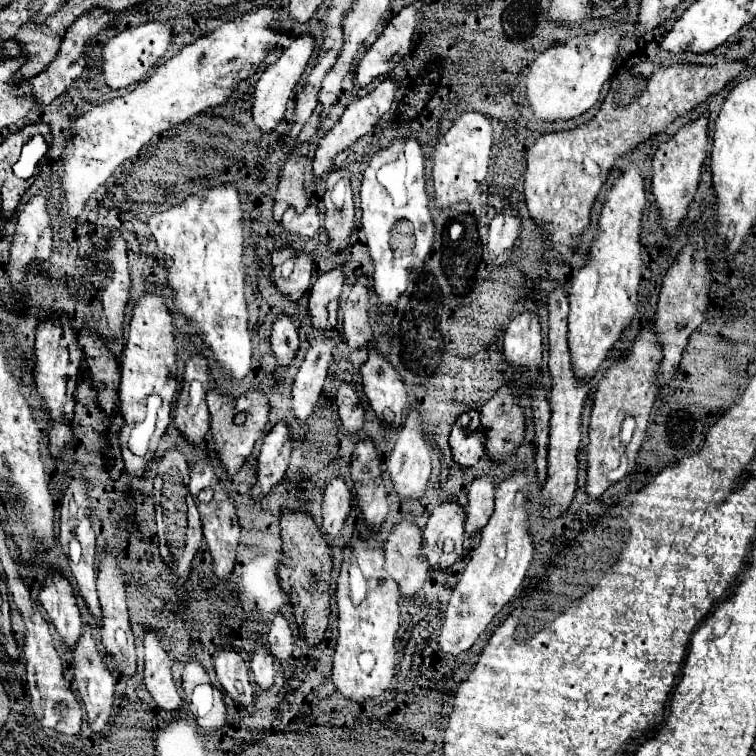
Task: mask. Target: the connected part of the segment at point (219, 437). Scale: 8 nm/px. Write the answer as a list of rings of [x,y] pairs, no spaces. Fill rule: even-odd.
[[[209,391],[207,393],[207,407],[209,407],[209,415],[211,415],[211,437],[213,437],[213,449],[221,461],[221,465],[225,467],[227,475],[233,477],[243,463],[247,461],[247,457],[251,455],[257,439],[261,439],[265,435],[265,425],[267,425],[267,415],[269,415],[269,407],[267,407],[267,397],[261,391],[249,391],[245,397],[227,397],[221,395],[219,391]],[[243,413],[245,421],[243,423],[235,423],[235,417]]]

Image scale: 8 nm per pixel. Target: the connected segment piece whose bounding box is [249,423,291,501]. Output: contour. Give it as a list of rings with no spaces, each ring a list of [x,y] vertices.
[[[277,423],[263,439],[257,457],[257,483],[251,485],[249,497],[261,501],[285,475],[291,457],[291,439],[285,423]]]

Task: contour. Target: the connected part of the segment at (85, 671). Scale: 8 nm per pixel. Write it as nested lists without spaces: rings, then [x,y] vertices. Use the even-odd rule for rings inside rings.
[[[85,627],[83,637],[79,639],[79,643],[75,647],[75,653],[73,653],[75,655],[73,669],[75,669],[75,683],[79,687],[79,695],[81,695],[81,701],[83,701],[83,709],[87,713],[87,723],[97,733],[97,731],[103,731],[105,729],[105,725],[109,723],[109,717],[111,717],[115,677],[107,669],[101,653],[95,649],[95,637],[93,635],[95,635],[95,627]]]

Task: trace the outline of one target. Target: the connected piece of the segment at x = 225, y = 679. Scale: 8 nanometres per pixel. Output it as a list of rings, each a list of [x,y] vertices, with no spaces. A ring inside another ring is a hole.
[[[231,645],[217,649],[215,653],[215,673],[223,691],[237,701],[247,713],[255,711],[253,687],[249,683],[249,665],[233,651]]]

